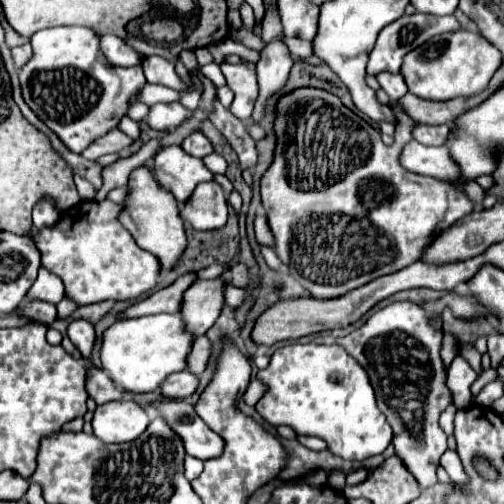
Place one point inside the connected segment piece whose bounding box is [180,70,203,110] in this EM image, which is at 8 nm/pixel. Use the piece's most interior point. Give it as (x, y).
(191, 100)

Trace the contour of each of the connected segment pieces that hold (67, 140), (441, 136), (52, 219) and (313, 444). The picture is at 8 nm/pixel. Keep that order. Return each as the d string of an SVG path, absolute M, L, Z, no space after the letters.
M53 27L31 37L33 59L19 71L23 99L63 143L81 153L97 137L119 125L129 103L145 85L141 67L111 65L99 49L101 35L89 27Z
M417 125L413 135L415 135L415 141L423 145L443 145L449 139L449 127L447 125L439 125L439 127Z
M43 201L43 203L39 203L39 207L35 205L35 209L33 209L33 225L35 225L37 229L51 227L51 225L57 223L59 215L61 215L61 213L51 205L51 201Z
M299 435L297 441L299 441L301 445L305 445L307 449L313 449L313 451L325 451L325 449L327 449L327 443L323 443L323 441L321 441L319 437L315 437L315 435Z

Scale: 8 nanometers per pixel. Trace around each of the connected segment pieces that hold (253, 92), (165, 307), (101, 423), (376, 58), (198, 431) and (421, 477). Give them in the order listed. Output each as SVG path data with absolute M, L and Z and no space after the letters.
M222 62L220 68L225 75L229 89L235 93L235 99L233 99L233 105L229 107L229 111L239 121L249 121L251 113L253 113L255 99L257 99L257 91L259 91L255 65L253 63L237 65Z
M197 273L181 275L175 283L171 283L169 287L165 287L161 291L155 291L149 299L131 305L119 317L127 319L127 317L143 317L143 315L155 315L155 313L179 313L181 303L183 303L183 293L195 281L197 281Z
M109 401L97 405L93 433L103 443L127 443L137 439L151 423L149 415L135 401Z
M403 15L401 19L397 19L395 23L383 27L383 31L377 37L377 43L369 55L369 65L367 65L367 75L377 75L381 71L389 71L389 73L399 73L401 71L401 63L403 57L413 51L415 47L419 47L421 43L425 43L427 39L431 39L433 35L441 35L447 31L457 31L461 29L457 19L453 15L447 17L435 17L435 15Z
M169 399L169 401L153 401L151 407L183 439L187 455L207 461L223 453L225 445L223 439L215 431L211 431L203 423L203 419L199 419L193 405L181 399Z
M409 301L387 305L347 337L335 339L369 373L377 405L393 427L395 453L423 489L437 483L439 459L447 449L447 437L437 423L439 413L451 403L439 357L441 339L443 333L431 325L427 311Z

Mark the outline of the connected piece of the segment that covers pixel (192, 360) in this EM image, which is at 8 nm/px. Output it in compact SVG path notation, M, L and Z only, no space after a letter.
M201 335L195 339L193 343L193 349L189 353L189 371L195 373L195 375L201 375L205 369L207 369L207 363L209 363L209 357L211 357L211 341Z

